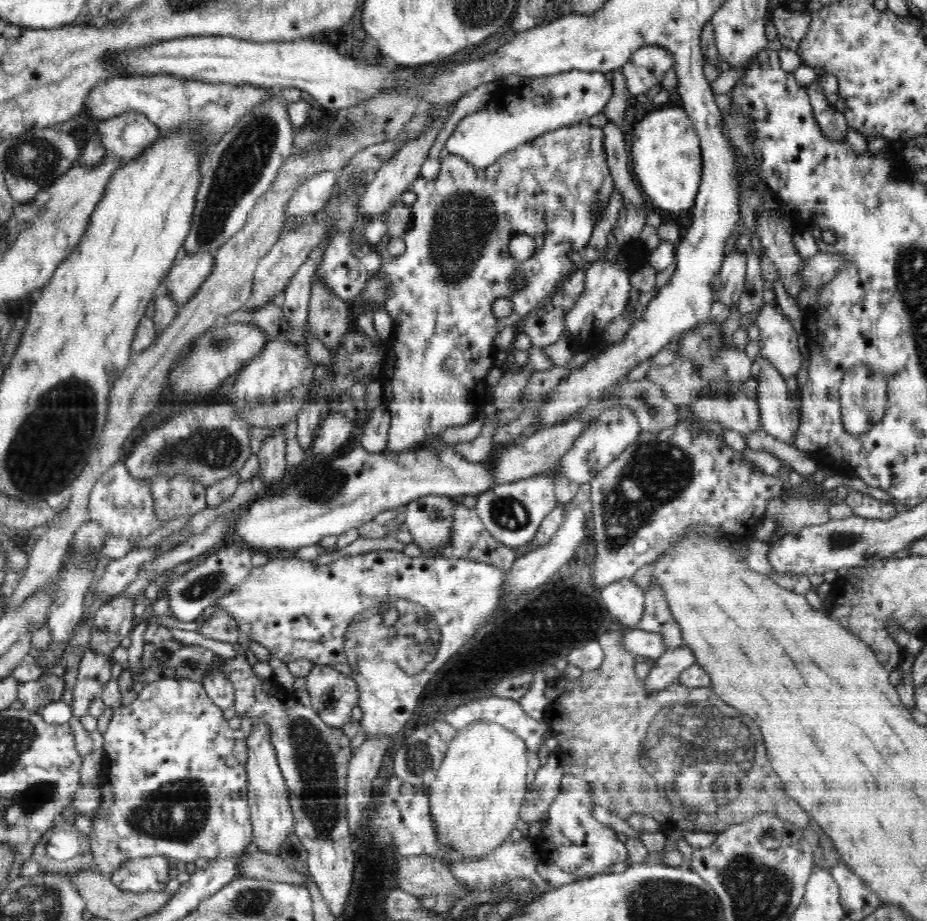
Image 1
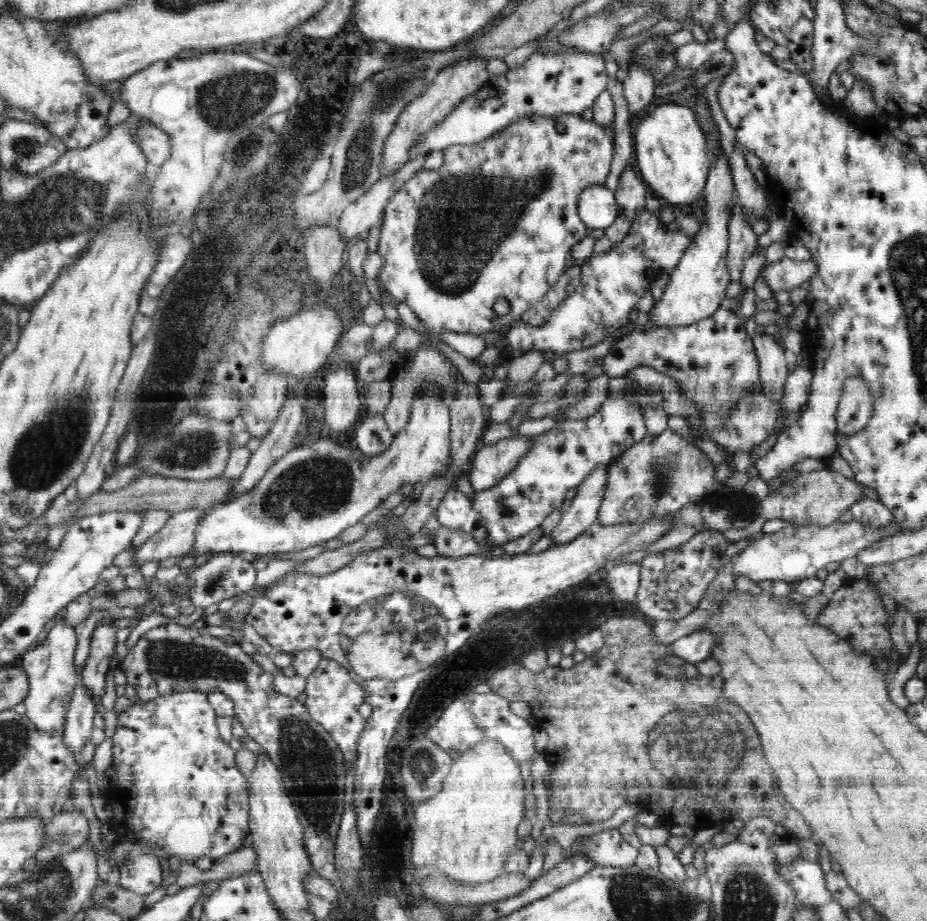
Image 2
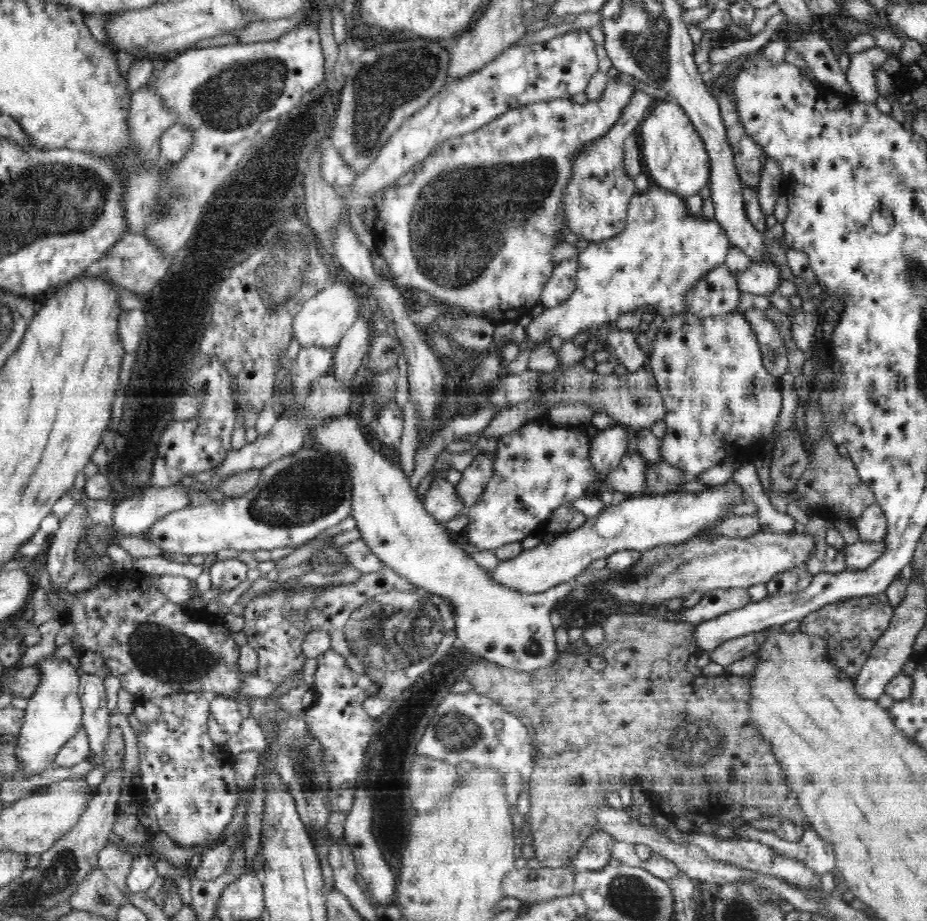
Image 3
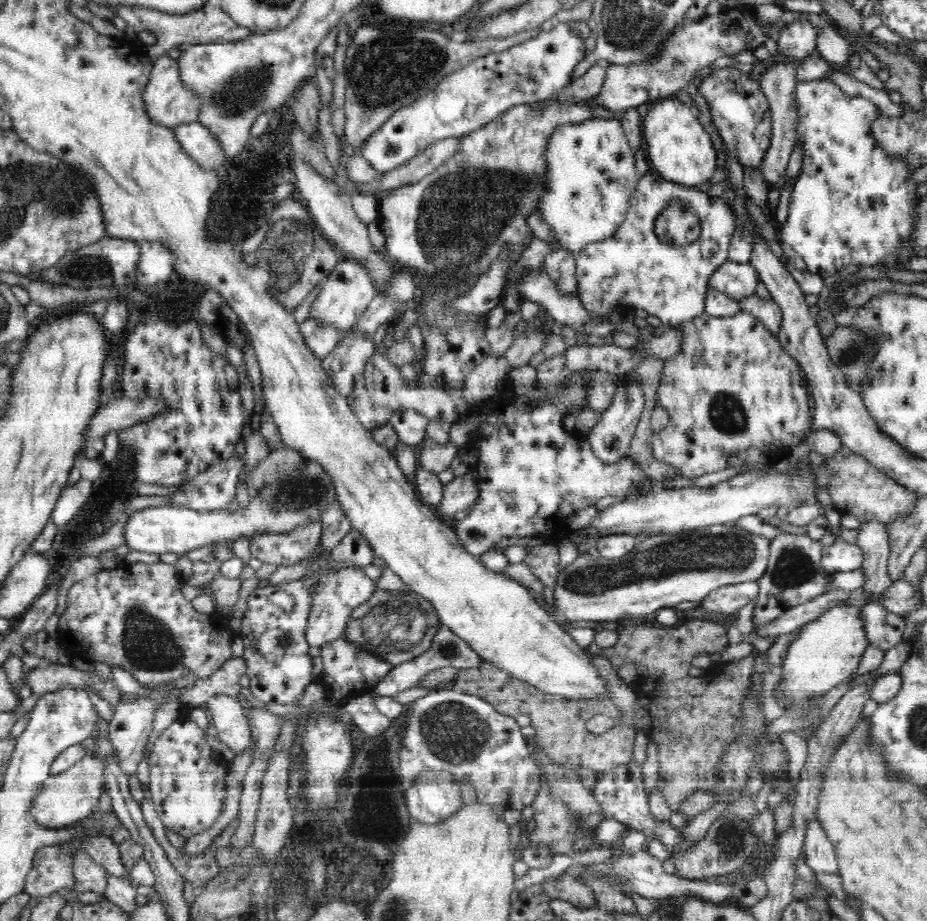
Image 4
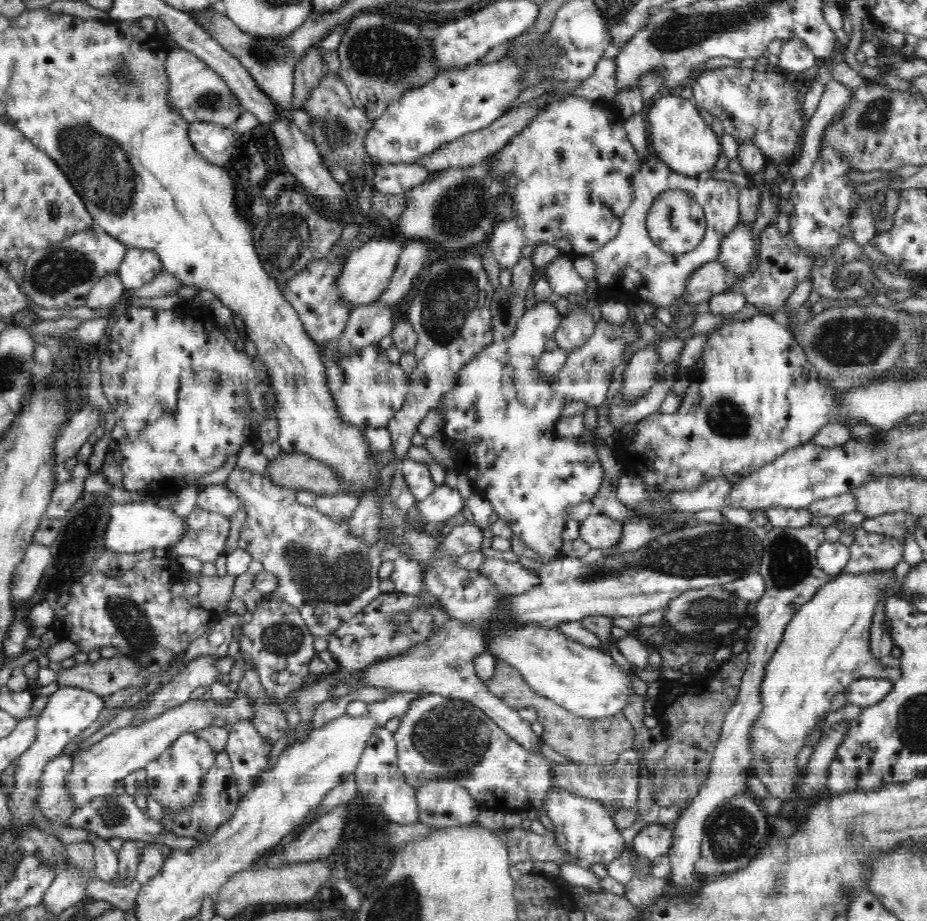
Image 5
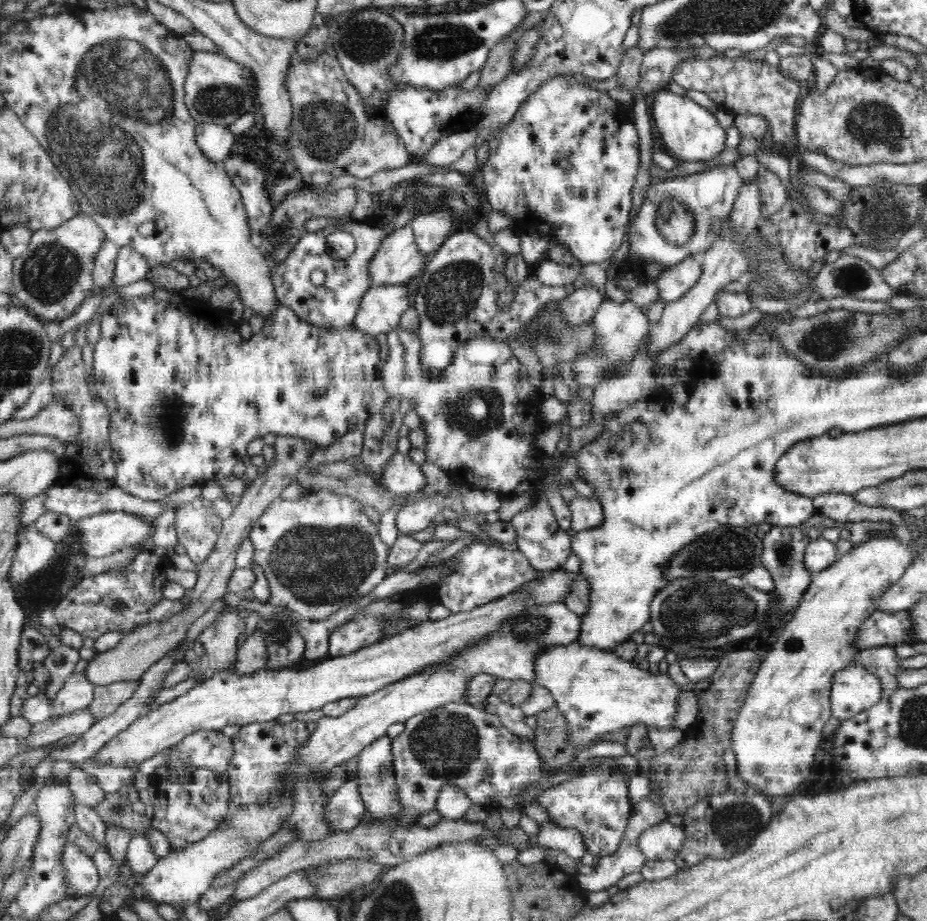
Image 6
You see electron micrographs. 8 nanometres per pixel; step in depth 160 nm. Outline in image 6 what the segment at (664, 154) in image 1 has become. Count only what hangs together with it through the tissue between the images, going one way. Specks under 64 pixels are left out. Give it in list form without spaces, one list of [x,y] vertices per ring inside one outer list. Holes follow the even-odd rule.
[[[668,90],[658,92],[652,104],[652,120],[661,134],[661,147],[677,160],[704,162],[717,158],[725,149],[726,131],[716,115],[686,95],[673,94]]]

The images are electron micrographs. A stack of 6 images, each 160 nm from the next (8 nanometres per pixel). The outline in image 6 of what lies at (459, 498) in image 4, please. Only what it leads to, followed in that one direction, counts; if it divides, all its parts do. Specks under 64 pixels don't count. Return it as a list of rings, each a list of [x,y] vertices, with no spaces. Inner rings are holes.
[[[431,495],[424,499],[414,500],[402,507],[395,518],[396,528],[400,535],[420,532],[435,524],[435,518],[447,506],[447,500],[442,495]]]

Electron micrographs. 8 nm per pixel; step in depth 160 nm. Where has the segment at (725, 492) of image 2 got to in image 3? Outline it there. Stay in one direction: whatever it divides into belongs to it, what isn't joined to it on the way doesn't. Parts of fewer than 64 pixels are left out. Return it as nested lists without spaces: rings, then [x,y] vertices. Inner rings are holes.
[[[662,456],[657,464],[651,465],[645,461],[646,467],[646,481],[647,481],[647,490],[642,497],[626,497],[626,500],[630,498],[644,498],[644,496],[666,496],[666,494],[680,494],[681,491],[678,490],[679,487],[686,484],[684,480],[685,474],[680,468],[668,465],[668,463],[662,461]]]

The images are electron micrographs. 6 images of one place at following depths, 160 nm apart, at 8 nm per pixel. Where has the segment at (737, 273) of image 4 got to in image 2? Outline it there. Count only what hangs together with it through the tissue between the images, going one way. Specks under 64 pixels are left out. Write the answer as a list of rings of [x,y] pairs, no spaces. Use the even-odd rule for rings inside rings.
[[[788,257],[766,265],[760,272],[759,278],[774,292],[791,291],[804,284],[816,274],[816,263],[810,260],[802,262]]]

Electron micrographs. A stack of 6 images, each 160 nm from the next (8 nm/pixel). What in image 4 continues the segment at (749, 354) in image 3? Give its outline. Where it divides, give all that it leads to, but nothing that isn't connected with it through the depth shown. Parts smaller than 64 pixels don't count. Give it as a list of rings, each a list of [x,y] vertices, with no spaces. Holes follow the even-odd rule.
[[[742,310],[734,316],[725,317],[713,317],[704,312],[700,316],[693,317],[692,320],[678,324],[677,327],[681,331],[683,330],[683,345],[679,353],[664,360],[660,386],[656,390],[658,404],[666,409],[669,416],[668,424],[661,427],[660,432],[654,431],[652,437],[650,437],[650,447],[652,447],[652,453],[656,460],[676,468],[679,477],[694,480],[704,476],[704,474],[718,472],[718,470],[730,467],[744,468],[751,467],[754,464],[770,465],[772,452],[776,456],[783,448],[786,453],[790,448],[799,446],[803,442],[802,437],[805,434],[812,432],[813,420],[810,418],[812,408],[810,408],[810,396],[806,391],[806,385],[804,385],[804,377],[802,377],[802,367],[784,350],[782,343],[778,341],[778,337],[772,335],[770,330],[756,316]]]

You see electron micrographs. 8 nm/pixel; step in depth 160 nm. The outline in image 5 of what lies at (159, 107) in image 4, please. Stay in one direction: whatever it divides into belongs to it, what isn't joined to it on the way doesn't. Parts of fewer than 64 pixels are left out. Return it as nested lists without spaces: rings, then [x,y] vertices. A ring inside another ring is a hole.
[[[180,48],[169,49],[164,65],[171,85],[168,90],[168,101],[186,121],[191,123],[202,121],[233,127],[235,121],[244,112],[241,102],[234,96],[228,84],[192,51]]]

